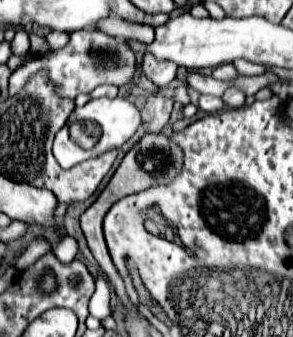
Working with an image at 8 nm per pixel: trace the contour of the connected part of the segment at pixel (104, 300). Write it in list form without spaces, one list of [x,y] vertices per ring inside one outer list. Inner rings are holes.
[[[99,277],[95,285],[97,285],[97,289],[95,289],[93,297],[91,297],[89,313],[101,321],[101,319],[105,319],[105,317],[111,313],[111,311],[109,311],[109,297],[111,297],[111,289],[109,289],[109,283],[107,283],[103,277]]]

